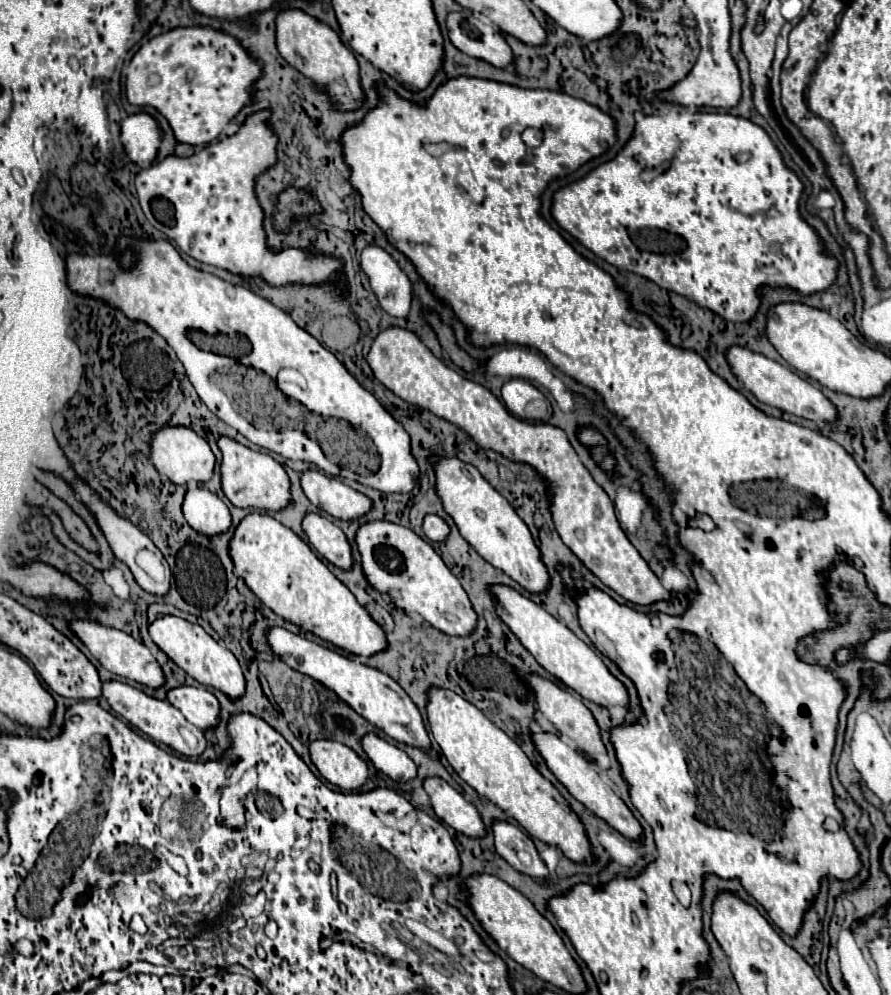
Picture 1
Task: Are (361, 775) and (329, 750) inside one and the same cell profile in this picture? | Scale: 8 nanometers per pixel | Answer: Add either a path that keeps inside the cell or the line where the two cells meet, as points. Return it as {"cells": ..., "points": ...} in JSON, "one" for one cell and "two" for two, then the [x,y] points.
{"cells":"one","points":[[360,771],[348,774]]}

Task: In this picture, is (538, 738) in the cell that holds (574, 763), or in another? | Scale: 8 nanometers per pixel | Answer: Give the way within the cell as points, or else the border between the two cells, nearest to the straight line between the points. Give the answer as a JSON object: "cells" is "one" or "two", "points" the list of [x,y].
{"cells":"one","points":[[568,770]]}

